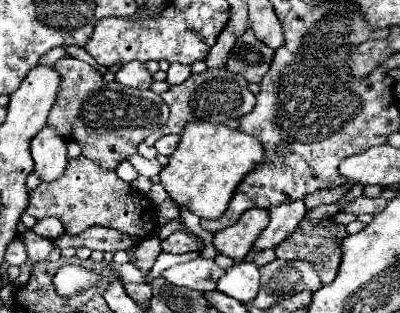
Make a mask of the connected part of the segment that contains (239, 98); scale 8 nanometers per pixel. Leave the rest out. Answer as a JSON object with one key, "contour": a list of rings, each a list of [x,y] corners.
{"contour":[[[226,67],[220,69],[206,69],[204,73],[190,75],[184,83],[180,85],[170,85],[168,91],[160,93],[160,97],[166,101],[170,107],[170,117],[164,123],[164,127],[156,133],[152,133],[144,143],[154,145],[156,139],[172,133],[180,133],[186,123],[190,121],[210,121],[210,123],[226,123],[228,119],[240,119],[248,115],[254,105],[256,97],[248,91],[248,81],[236,73],[228,73]]]}

